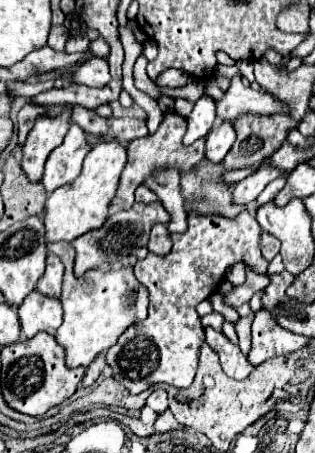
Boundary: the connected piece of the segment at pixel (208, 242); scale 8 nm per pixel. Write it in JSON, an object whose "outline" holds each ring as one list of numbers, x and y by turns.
{"outline":[[242,210,236,218,226,218,220,214,190,212,188,214,188,230,182,234,170,234,170,240,174,246,168,254,160,256,160,254,150,252,146,258,136,262,134,274,150,292,148,318,132,324,118,338,118,342,106,352,106,360,114,370,114,378,128,392,140,394,146,388,150,388,154,384,162,384,162,382,176,386,176,388,188,388,194,382,194,376,198,370,198,350,200,350,200,344,204,342,204,328,200,324,200,316,196,312,196,306,206,296,210,296,212,292,218,290,218,284,222,282,226,270,236,262,244,262,250,270,254,270,258,274,266,274,268,260,260,252,260,236,262,236,262,228,260,228,258,220,248,210]]}

